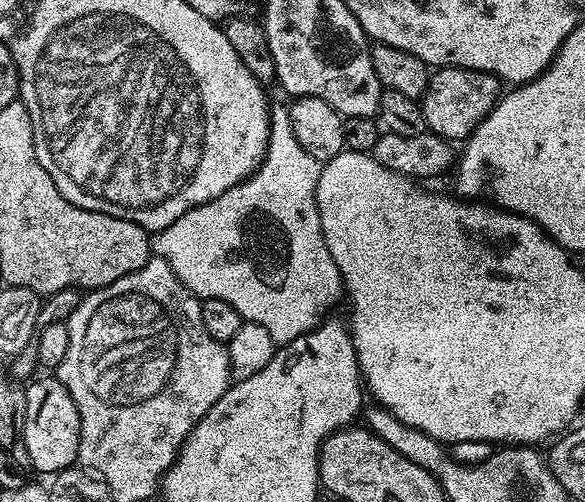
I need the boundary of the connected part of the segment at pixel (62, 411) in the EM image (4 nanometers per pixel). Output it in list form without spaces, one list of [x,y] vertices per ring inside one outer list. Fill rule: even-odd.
[[[54,375],[40,376],[44,377],[37,376],[29,380],[24,389],[26,395],[24,442],[33,470],[37,474],[55,475],[77,464],[80,446],[80,416],[70,391],[66,391],[61,381]]]

